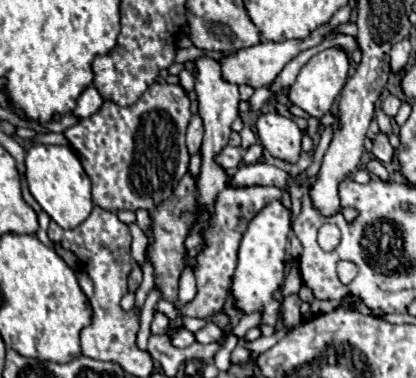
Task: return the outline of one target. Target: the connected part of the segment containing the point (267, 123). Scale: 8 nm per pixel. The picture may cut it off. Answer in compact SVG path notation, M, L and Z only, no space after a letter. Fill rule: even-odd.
M266 112L256 120L256 132L260 144L274 156L286 162L296 162L300 156L302 132L294 120L278 114Z

